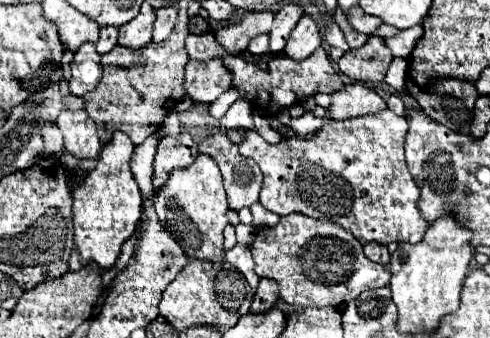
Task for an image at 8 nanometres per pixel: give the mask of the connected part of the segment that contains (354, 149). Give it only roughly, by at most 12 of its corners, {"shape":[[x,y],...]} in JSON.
{"shape":[[391,110],[272,146],[246,130],[260,204],[362,246],[426,226]]}

